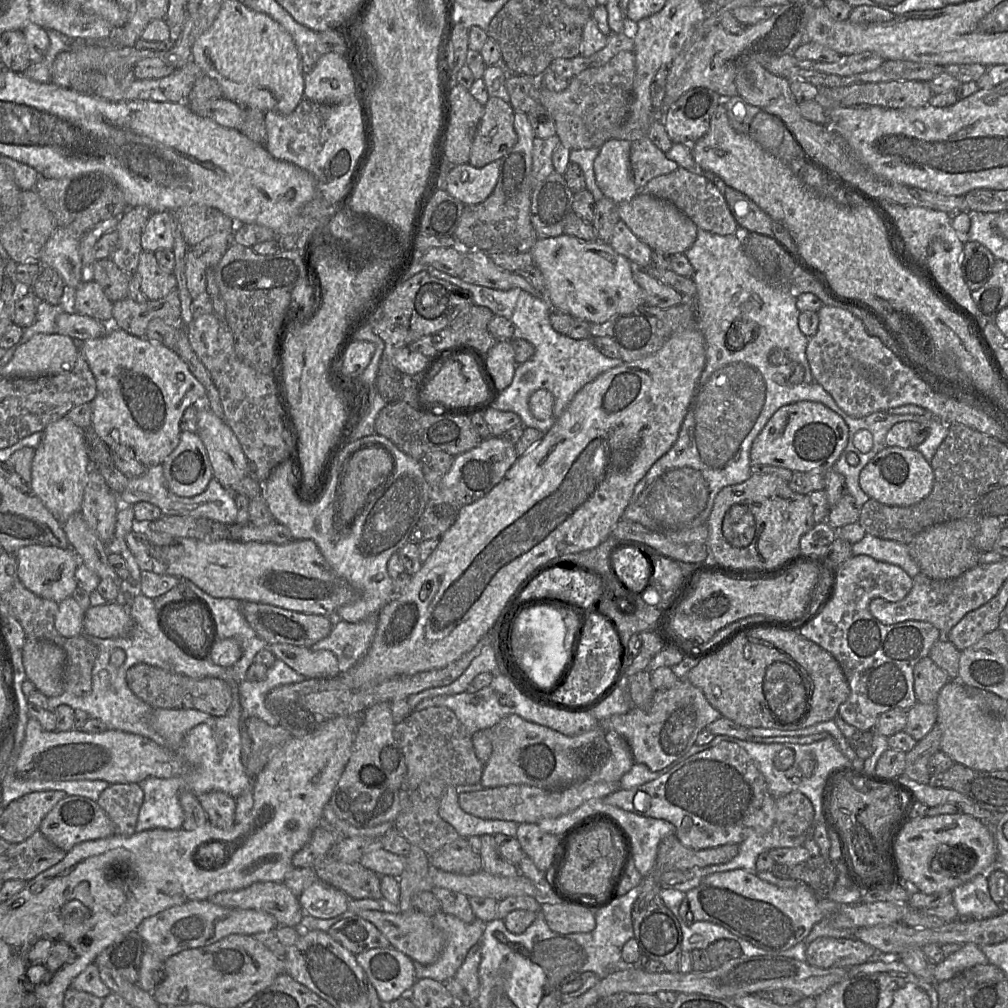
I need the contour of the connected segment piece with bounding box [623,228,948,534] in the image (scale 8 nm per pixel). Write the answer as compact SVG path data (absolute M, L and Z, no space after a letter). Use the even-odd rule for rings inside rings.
M698 228L694 244L683 254L694 269L692 280L696 286L695 326L705 340L706 363L676 442L636 484L623 514L624 518L662 534L668 531L689 529L707 522L714 500L720 490L726 486L742 483L752 475L750 450L754 440L772 415L782 406L800 401L824 404L841 416L847 424L849 428L848 444L832 469L845 477L848 492L860 506L870 499L860 487L860 472L878 452L886 447L885 436L895 424L916 421L929 425L928 436L916 449L930 462L948 433L947 424L931 413L893 415L886 412L875 412L862 418L853 418L847 415L817 382L788 383L791 375L791 362L797 362L802 367L805 365L810 368L806 356L809 337L805 336L798 327L801 312L796 307L795 297L788 290L780 290L751 274L750 266L754 259L747 253L739 229L735 235L722 236ZM739 322L742 322L742 332L735 338L731 334L731 327L734 323ZM750 324L755 325L754 335L750 341L742 341L749 336L748 325ZM848 452L858 456L858 464L850 465L848 463L846 460Z

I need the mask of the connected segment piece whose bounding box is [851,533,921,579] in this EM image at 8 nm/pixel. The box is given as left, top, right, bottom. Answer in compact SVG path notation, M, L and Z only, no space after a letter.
M866 534L851 545L852 555L867 555L878 561L902 568L911 578L921 573L918 563L911 556L908 545Z

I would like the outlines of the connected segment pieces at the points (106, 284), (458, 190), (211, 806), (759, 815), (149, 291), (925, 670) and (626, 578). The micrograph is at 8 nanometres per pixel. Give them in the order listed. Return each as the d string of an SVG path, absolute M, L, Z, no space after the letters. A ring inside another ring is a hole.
M110 258L94 261L92 278L112 302L128 297L130 275L118 268Z
M501 159L476 168L469 163L454 165L440 189L465 205L485 201L494 190L501 171Z
M221 791L199 796L199 801L212 825L231 829L235 825L236 798Z
M722 741L715 746L703 750L689 758L684 762L679 763L676 767L671 768L668 772L661 775L657 779L644 783L630 790L618 788L611 794L603 798L605 803L617 806L626 811L636 813L641 816L663 819L671 822L675 826L675 835L678 840L685 846L700 850L722 846L725 844L738 844L740 845L752 833L767 833L771 829L779 830L782 835L788 838L788 841L793 841L793 847L802 846L808 835L811 835L811 829L814 822L815 811L810 800L800 792L794 791L779 798L774 798L768 792L766 781L756 766L754 760L750 755L741 748L738 744L730 741Z
M141 252L135 273L139 277L141 291L147 300L159 300L176 289L175 276L159 265L154 252Z
M929 656L916 664L913 678L917 702L922 704L935 704L940 691L950 680L946 672Z
M630 547L613 550L611 565L620 582L629 590L642 593L650 580L648 558ZM640 570L640 577L639 577Z

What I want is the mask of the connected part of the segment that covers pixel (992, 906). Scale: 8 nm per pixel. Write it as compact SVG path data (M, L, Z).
M979 874L956 887L952 899L960 920L984 920L1007 912L992 900L987 874Z

